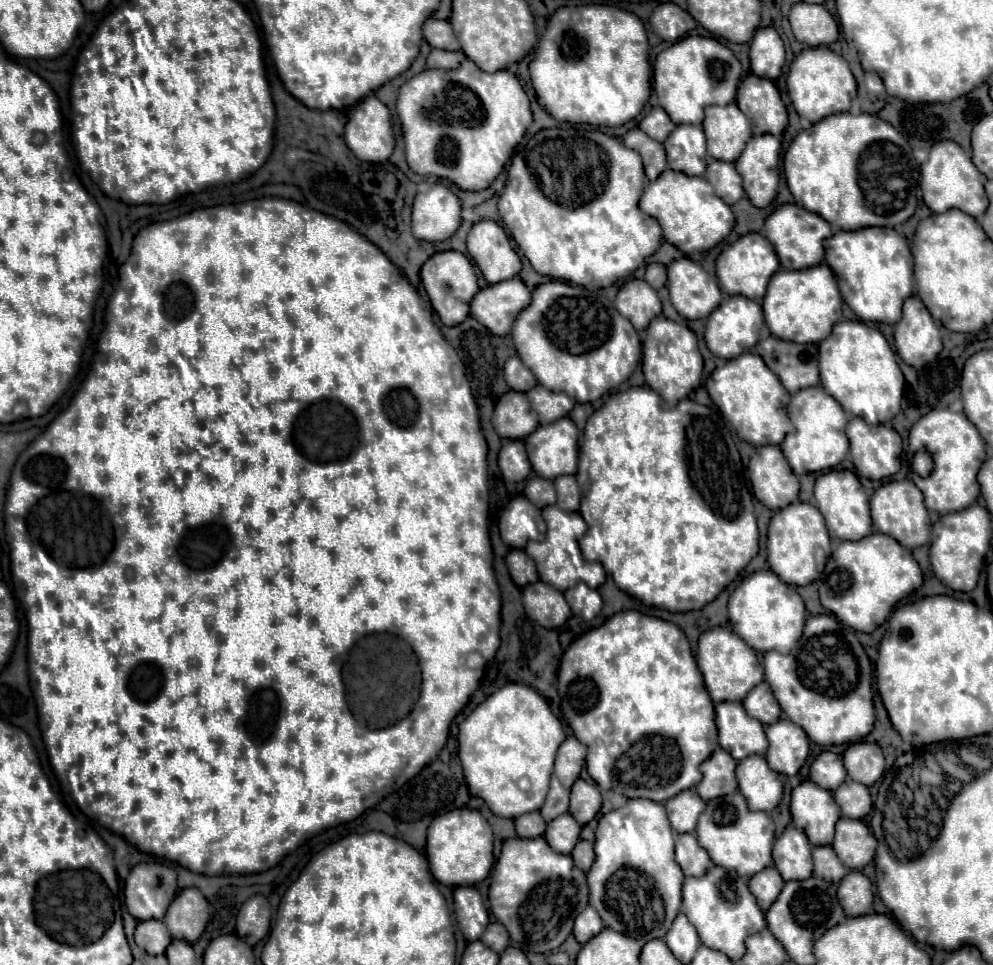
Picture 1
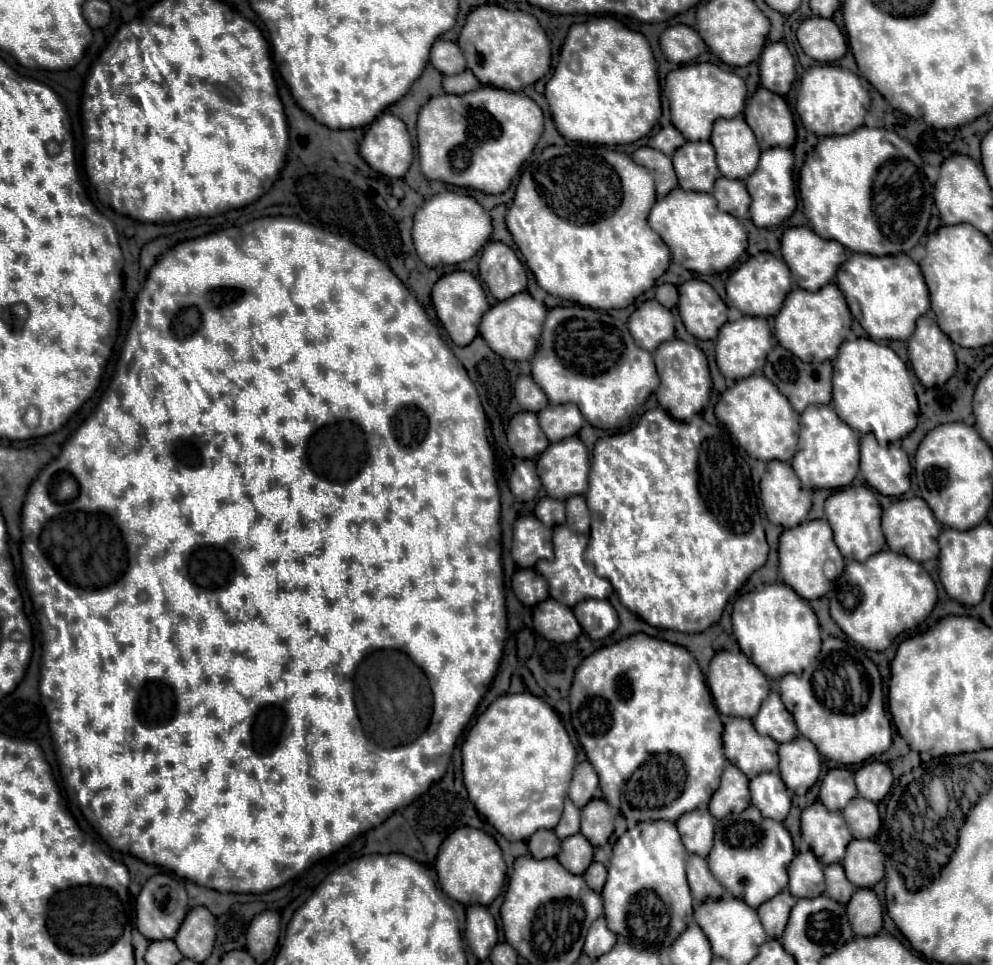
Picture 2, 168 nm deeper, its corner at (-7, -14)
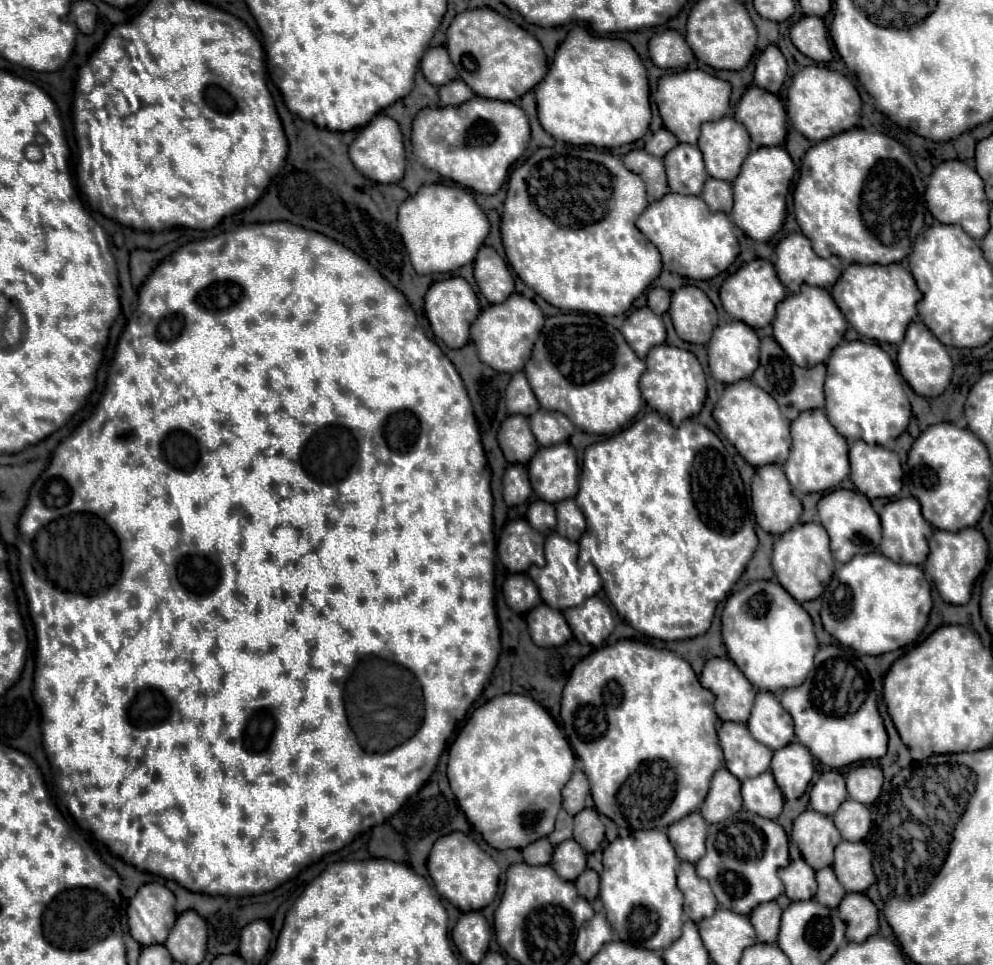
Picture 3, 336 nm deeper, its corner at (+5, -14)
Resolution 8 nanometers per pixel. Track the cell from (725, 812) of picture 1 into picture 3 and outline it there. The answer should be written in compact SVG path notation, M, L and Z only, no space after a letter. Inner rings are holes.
M739 811L717 825L709 825L707 853L695 863L695 867L699 875L711 883L721 907L749 915L759 903L777 899L783 893L779 869L787 867L789 861L785 829L777 821L763 819L751 811Z

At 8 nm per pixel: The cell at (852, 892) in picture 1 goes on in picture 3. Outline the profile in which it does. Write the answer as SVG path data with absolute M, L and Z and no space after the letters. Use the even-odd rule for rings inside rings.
M847 893L839 905L839 919L847 925L847 939L863 943L879 931L879 911L863 893Z

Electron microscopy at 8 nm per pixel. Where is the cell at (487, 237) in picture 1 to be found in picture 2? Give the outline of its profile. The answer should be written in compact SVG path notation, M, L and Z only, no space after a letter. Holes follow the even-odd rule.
M489 241L481 251L479 273L487 283L491 295L499 301L509 299L515 293L525 291L527 273L513 253L513 249L501 241Z

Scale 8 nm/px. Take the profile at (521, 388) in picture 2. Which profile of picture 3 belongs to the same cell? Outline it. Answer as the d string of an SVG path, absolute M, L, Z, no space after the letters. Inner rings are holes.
M515 373L507 385L505 391L505 399L507 399L507 409L511 415L533 415L539 409L539 403L525 379L523 373Z

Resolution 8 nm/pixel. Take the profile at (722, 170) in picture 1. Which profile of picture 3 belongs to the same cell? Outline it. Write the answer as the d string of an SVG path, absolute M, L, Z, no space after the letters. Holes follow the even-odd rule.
M707 179L701 197L711 207L711 211L723 211L723 213L731 211L731 203L733 203L731 183L723 183L719 179Z

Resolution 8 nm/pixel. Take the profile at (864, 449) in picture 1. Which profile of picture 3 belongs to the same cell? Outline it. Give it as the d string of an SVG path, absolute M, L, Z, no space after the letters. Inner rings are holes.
M855 441L849 449L851 481L867 499L893 497L901 491L903 469L897 453L881 447Z

